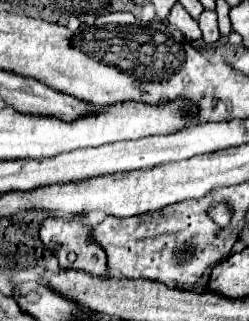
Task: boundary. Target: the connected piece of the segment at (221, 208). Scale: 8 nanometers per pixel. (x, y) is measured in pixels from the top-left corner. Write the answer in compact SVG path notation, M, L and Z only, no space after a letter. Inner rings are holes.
M217 204L217 206L211 208L209 216L211 216L219 226L227 226L227 224L229 224L229 218L231 218L231 212L229 212L229 208L227 208L225 204Z

